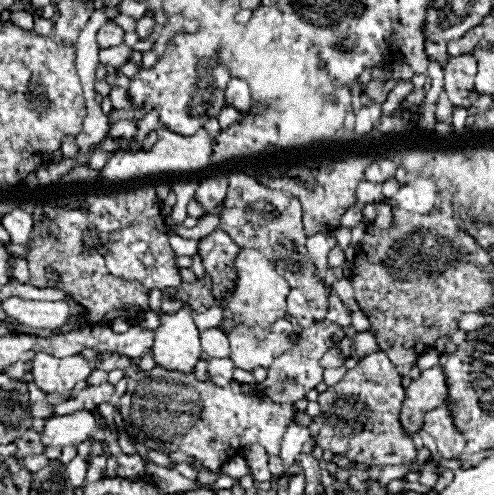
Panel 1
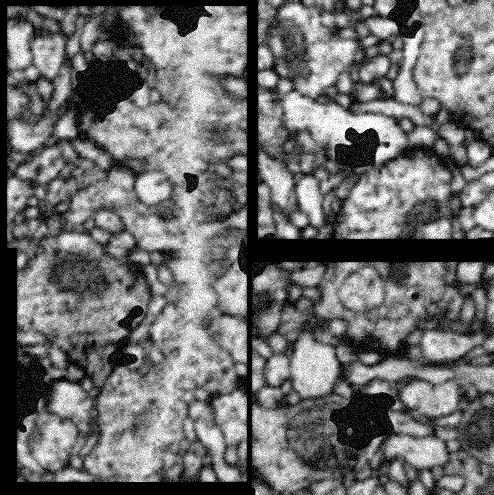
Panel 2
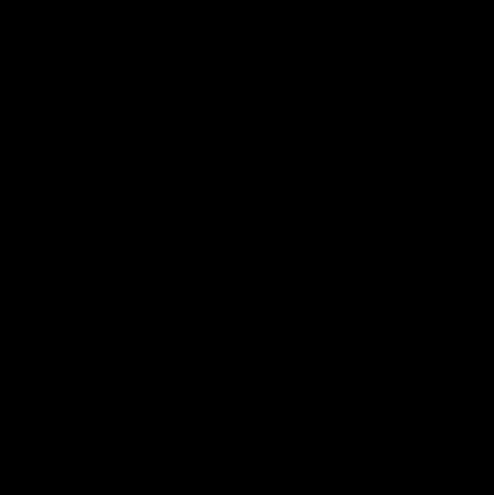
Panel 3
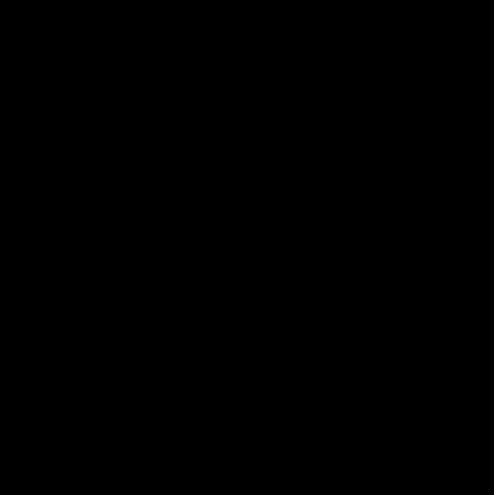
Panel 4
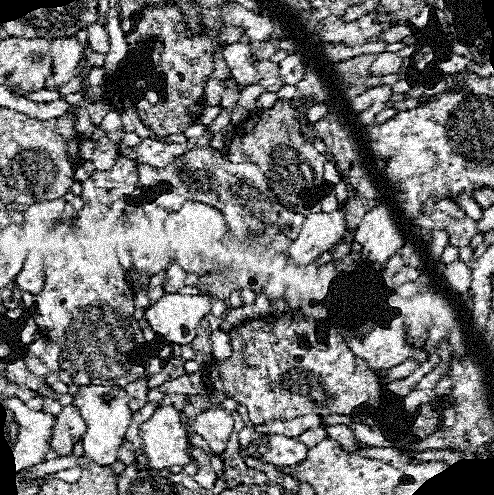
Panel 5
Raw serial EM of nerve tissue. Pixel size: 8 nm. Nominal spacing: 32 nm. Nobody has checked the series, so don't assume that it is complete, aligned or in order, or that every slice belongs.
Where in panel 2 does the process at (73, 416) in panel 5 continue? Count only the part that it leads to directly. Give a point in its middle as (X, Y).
(396, 472)

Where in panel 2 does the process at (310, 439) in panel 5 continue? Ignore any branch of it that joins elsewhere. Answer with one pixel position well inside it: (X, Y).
(465, 216)

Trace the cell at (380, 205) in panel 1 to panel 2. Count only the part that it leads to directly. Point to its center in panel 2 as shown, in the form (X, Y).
(114, 248)

